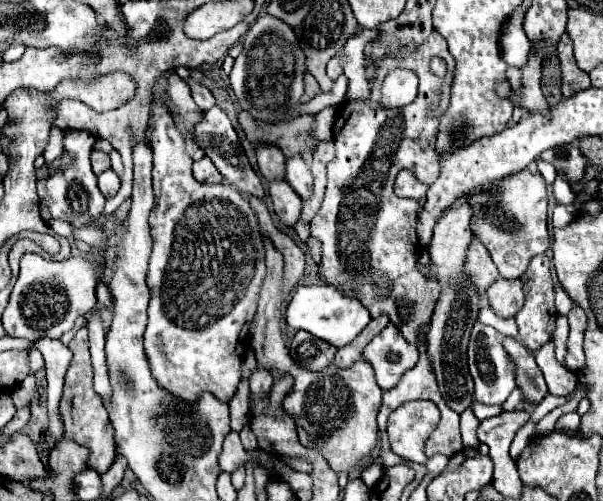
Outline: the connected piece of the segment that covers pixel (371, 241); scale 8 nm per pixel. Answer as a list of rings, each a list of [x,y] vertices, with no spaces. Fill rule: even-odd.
[[[432,31],[432,35],[420,45],[414,55],[398,61],[398,59],[384,59],[378,67],[378,75],[386,75],[394,67],[406,67],[418,75],[418,97],[398,109],[384,109],[378,103],[368,101],[346,101],[338,107],[336,123],[334,123],[334,145],[336,145],[336,159],[328,163],[328,185],[324,191],[322,207],[310,223],[310,235],[322,243],[322,257],[318,263],[318,277],[324,279],[328,285],[338,287],[344,295],[358,297],[360,303],[370,311],[370,317],[388,315],[390,323],[398,327],[398,331],[406,337],[408,343],[418,345],[420,359],[416,367],[398,381],[398,385],[384,393],[382,407],[378,413],[378,429],[382,441],[380,459],[386,467],[394,465],[392,449],[386,441],[386,421],[388,415],[404,405],[406,401],[416,399],[430,399],[442,413],[438,423],[438,431],[430,435],[426,441],[426,455],[432,457],[436,453],[454,455],[454,451],[462,449],[460,427],[458,427],[458,413],[452,411],[438,389],[432,363],[426,353],[426,343],[420,337],[422,331],[428,329],[434,305],[440,295],[438,281],[424,277],[418,269],[418,237],[416,237],[416,219],[418,219],[418,203],[412,199],[398,199],[394,195],[394,179],[398,171],[410,169],[422,183],[434,183],[440,171],[440,157],[434,151],[436,141],[436,117],[444,113],[448,107],[454,59],[448,51],[446,39]],[[440,57],[448,65],[448,73],[444,79],[436,79],[430,71],[430,59]],[[434,95],[440,95],[440,103],[434,109],[436,117],[428,115],[430,101]],[[374,271],[382,273],[382,277],[392,285],[392,299],[382,299],[372,293]]]

